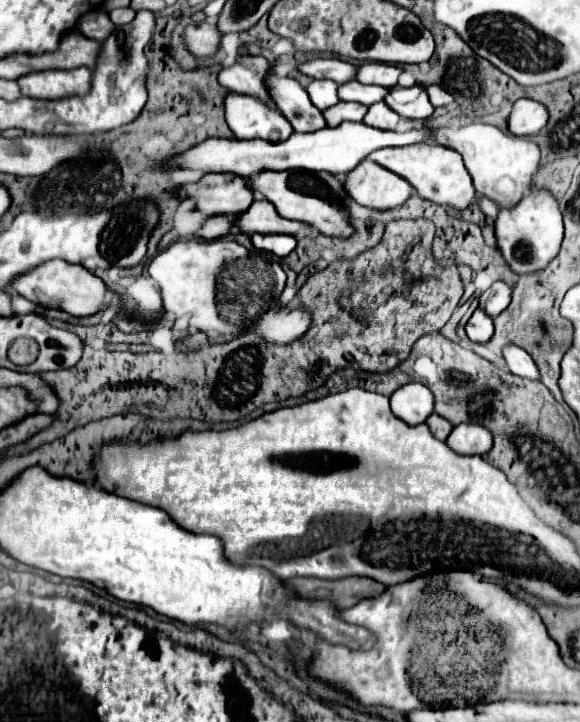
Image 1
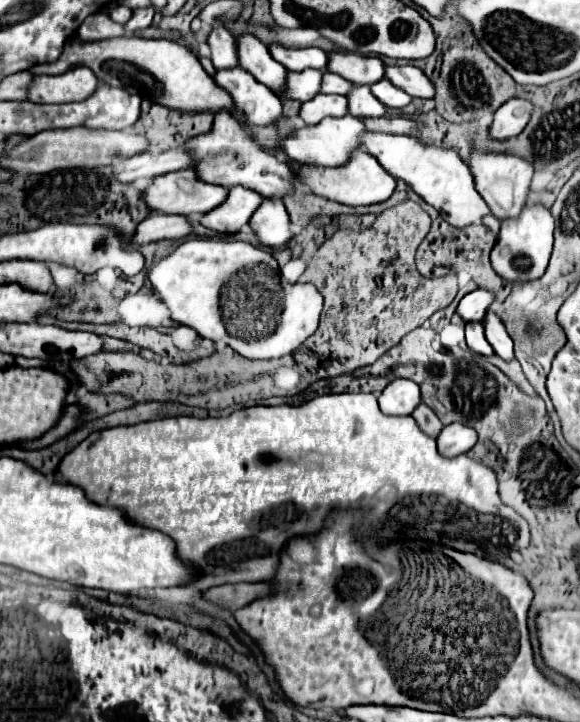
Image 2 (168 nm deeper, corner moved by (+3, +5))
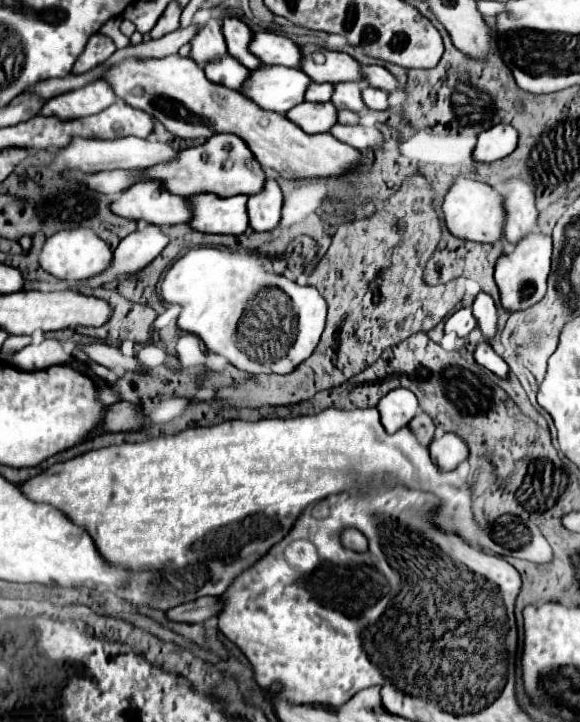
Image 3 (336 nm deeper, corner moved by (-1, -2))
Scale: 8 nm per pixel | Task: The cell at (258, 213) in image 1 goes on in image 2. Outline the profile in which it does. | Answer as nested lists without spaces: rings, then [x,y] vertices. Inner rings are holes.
[[[233,186],[229,188],[229,200],[225,200],[221,208],[213,208],[213,212],[203,214],[201,224],[217,232],[235,234],[241,230],[241,226],[249,222],[249,218],[253,216],[261,202],[263,196],[259,196],[257,192],[243,186]]]

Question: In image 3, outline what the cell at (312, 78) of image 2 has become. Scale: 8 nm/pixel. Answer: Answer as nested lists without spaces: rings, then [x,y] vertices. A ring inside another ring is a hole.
[[[267,65],[265,71],[251,71],[249,91],[245,95],[261,109],[287,113],[305,101],[311,83],[313,81],[301,69]]]

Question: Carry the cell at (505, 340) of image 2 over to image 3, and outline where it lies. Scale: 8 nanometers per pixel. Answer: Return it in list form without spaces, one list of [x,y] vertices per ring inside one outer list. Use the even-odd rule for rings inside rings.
[[[479,293],[475,297],[473,315],[475,315],[477,325],[483,331],[483,335],[487,339],[495,339],[495,335],[497,335],[497,309],[495,309],[495,303],[489,295]]]

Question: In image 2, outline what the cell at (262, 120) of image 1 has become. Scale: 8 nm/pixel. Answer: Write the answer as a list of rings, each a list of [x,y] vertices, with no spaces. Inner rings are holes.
[[[241,66],[217,70],[213,78],[231,94],[237,110],[243,112],[251,124],[267,126],[281,116],[281,100]]]

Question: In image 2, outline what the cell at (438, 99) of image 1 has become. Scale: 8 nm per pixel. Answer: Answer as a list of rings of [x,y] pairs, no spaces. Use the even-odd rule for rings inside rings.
[[[385,66],[385,78],[415,98],[433,98],[435,86],[415,66]]]

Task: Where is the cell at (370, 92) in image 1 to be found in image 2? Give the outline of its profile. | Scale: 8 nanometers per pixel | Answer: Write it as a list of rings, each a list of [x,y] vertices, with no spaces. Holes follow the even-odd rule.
[[[323,72],[321,80],[321,92],[323,94],[347,94],[353,88],[351,82],[347,82],[341,76],[335,76],[333,72]]]

